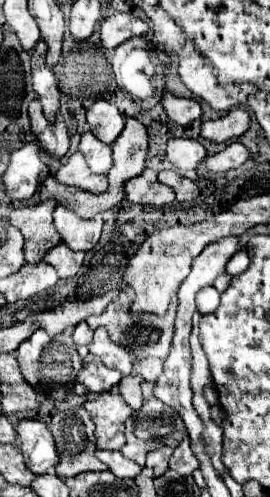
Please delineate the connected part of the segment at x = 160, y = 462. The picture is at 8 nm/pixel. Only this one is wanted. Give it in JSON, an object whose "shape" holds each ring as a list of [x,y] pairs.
{"shape":[[[162,448],[162,450],[154,450],[154,452],[148,452],[148,460],[146,460],[146,466],[152,468],[154,476],[162,476],[168,468],[168,458],[172,454],[172,448]]]}

